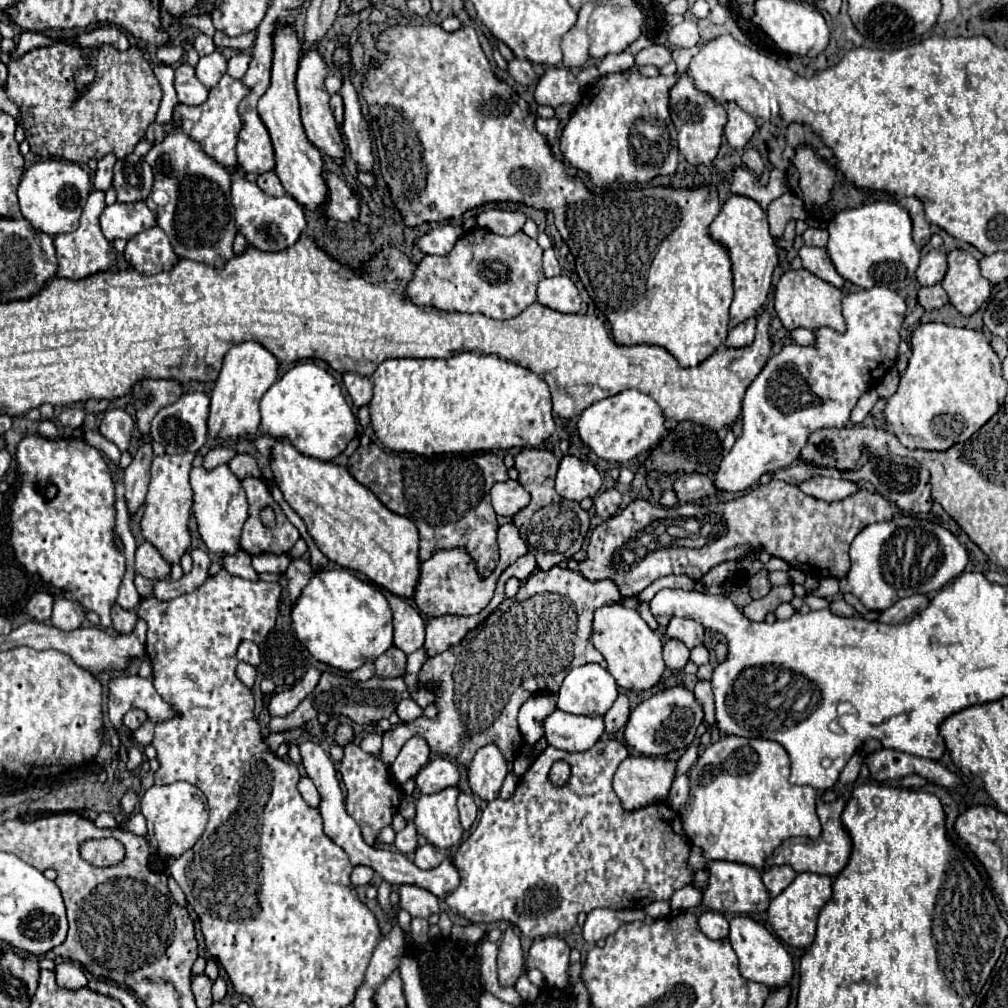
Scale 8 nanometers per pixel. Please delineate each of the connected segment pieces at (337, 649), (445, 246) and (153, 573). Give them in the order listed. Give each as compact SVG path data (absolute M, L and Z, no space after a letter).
M349 569L315 573L291 611L293 631L309 653L339 671L355 671L367 661L375 661L393 645L391 609L387 599L371 583L361 581Z
M451 223L443 224L427 231L423 237L417 239L417 247L427 255L443 255L451 251L451 245L463 235L461 227L455 227Z
M143 543L141 547L137 547L135 553L135 575L143 575L147 579L167 579L171 571L171 565L167 565L161 557L159 551L151 545L151 543Z

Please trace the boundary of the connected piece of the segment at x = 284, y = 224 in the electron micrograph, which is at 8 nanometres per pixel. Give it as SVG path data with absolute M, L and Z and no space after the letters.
M235 171L231 179L233 179L231 195L233 195L233 207L235 207L235 227L241 235L245 235L247 245L267 253L269 251L275 253L291 247L305 229L303 207L291 195L271 197L263 193L255 183L249 183L241 171Z

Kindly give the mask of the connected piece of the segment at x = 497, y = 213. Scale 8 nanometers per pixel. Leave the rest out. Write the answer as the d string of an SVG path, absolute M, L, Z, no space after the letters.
M493 207L477 215L477 225L493 233L499 233L499 235L515 235L523 227L525 219L527 217L523 211Z

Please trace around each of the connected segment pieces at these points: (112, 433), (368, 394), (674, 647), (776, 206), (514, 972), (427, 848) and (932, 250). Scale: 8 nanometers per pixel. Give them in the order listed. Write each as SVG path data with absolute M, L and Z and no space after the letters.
M111 409L111 411L105 411L99 431L109 441L113 441L121 451L127 451L133 427L135 427L135 421L129 413L125 413L121 409Z
M345 373L343 375L343 385L349 391L349 397L353 399L355 407L363 407L369 405L371 397L373 397L373 385L367 377L355 375L355 373Z
M669 639L663 647L663 659L665 659L665 665L673 671L681 671L687 661L689 661L689 649L681 643L681 641L675 641L675 639Z
M783 193L781 197L777 197L775 201L771 201L771 205L767 207L767 217L769 217L769 225L771 225L771 235L777 239L783 235L787 221L797 218L799 212L802 212L802 220L806 220L807 211L803 201L793 193Z
M512 927L503 933L497 963L499 963L499 983L503 987L513 987L517 979L523 975L523 949Z
M425 843L415 851L415 865L421 869L433 869L439 865L439 861L443 861L443 857L445 855L435 845Z
M935 233L929 243L921 249L921 263L917 267L917 281L921 285L941 283L947 271L947 251L943 239Z

